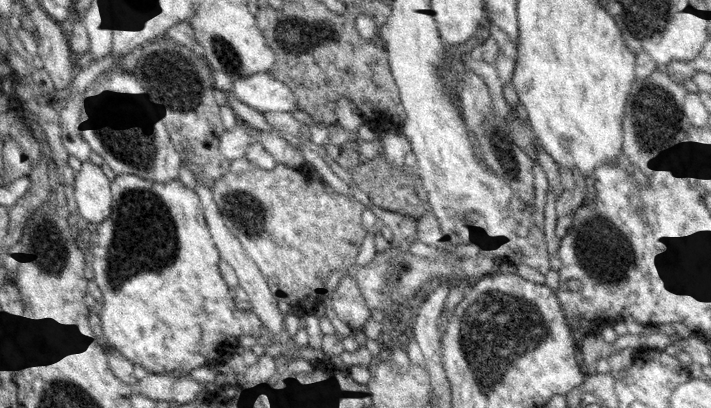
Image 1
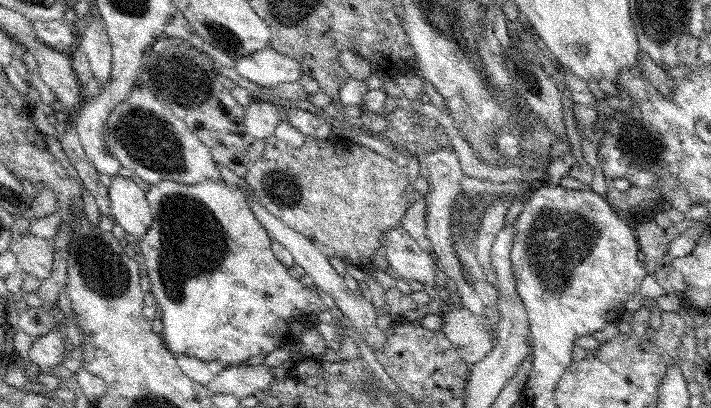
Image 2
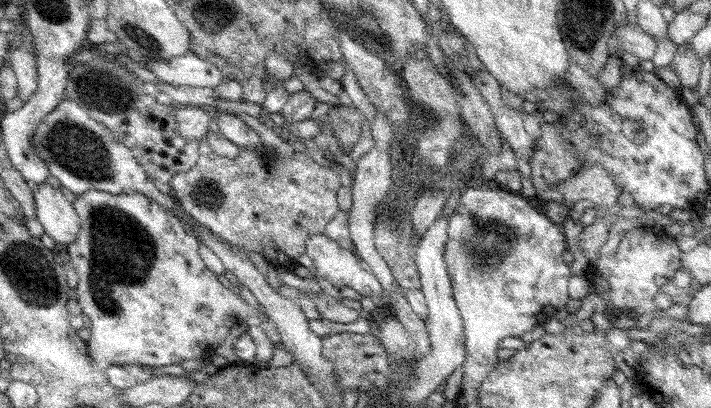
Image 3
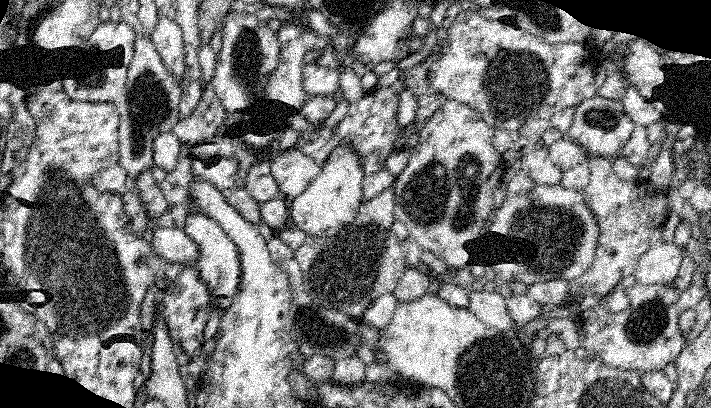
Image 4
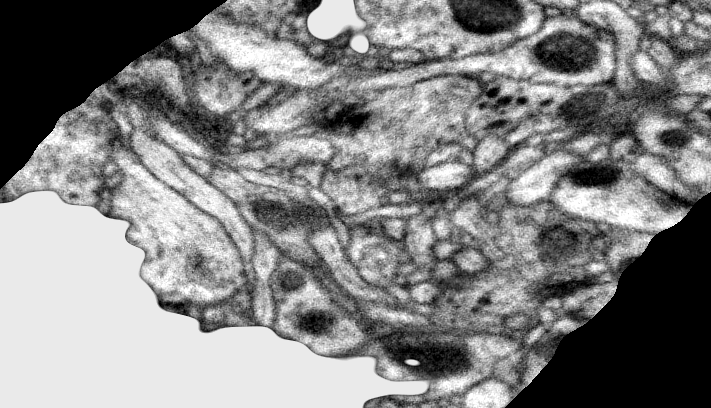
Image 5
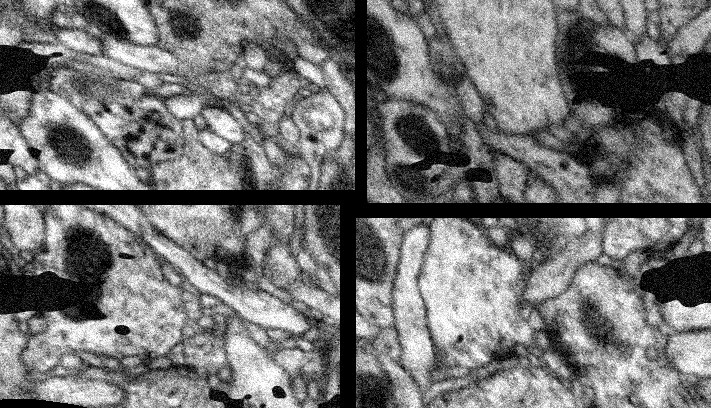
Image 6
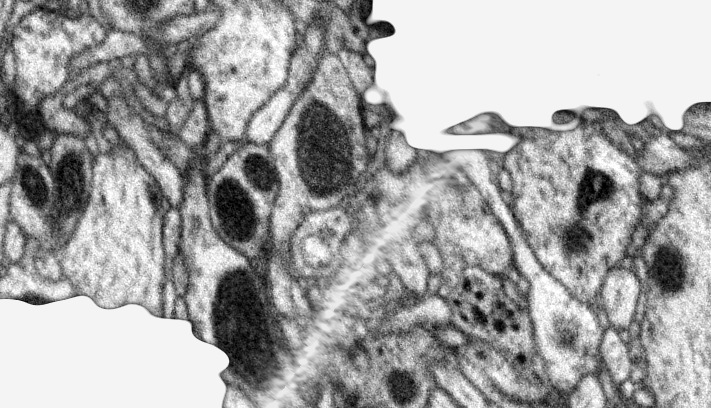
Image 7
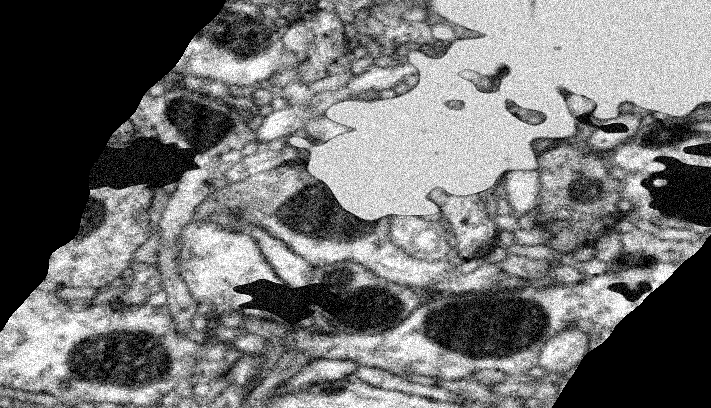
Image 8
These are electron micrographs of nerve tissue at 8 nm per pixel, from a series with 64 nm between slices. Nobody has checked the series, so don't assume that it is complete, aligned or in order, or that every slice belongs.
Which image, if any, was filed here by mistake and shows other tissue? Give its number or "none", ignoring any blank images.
4

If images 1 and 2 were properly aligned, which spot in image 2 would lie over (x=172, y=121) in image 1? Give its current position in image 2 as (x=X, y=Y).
(x=190, y=118)

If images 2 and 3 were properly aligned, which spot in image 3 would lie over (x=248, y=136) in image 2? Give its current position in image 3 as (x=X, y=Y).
(x=173, y=143)

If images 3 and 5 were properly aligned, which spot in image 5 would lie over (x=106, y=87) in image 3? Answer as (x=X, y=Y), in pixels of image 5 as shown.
(x=582, y=114)

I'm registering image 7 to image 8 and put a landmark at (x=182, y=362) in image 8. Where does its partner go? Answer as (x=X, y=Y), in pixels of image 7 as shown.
(x=145, y=37)

